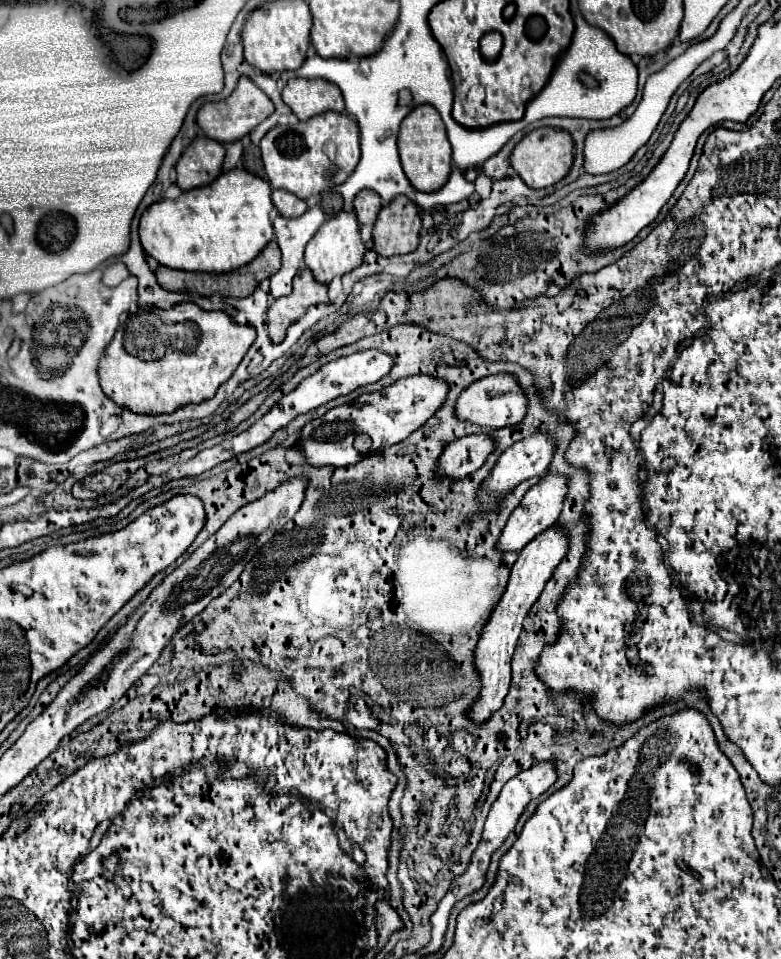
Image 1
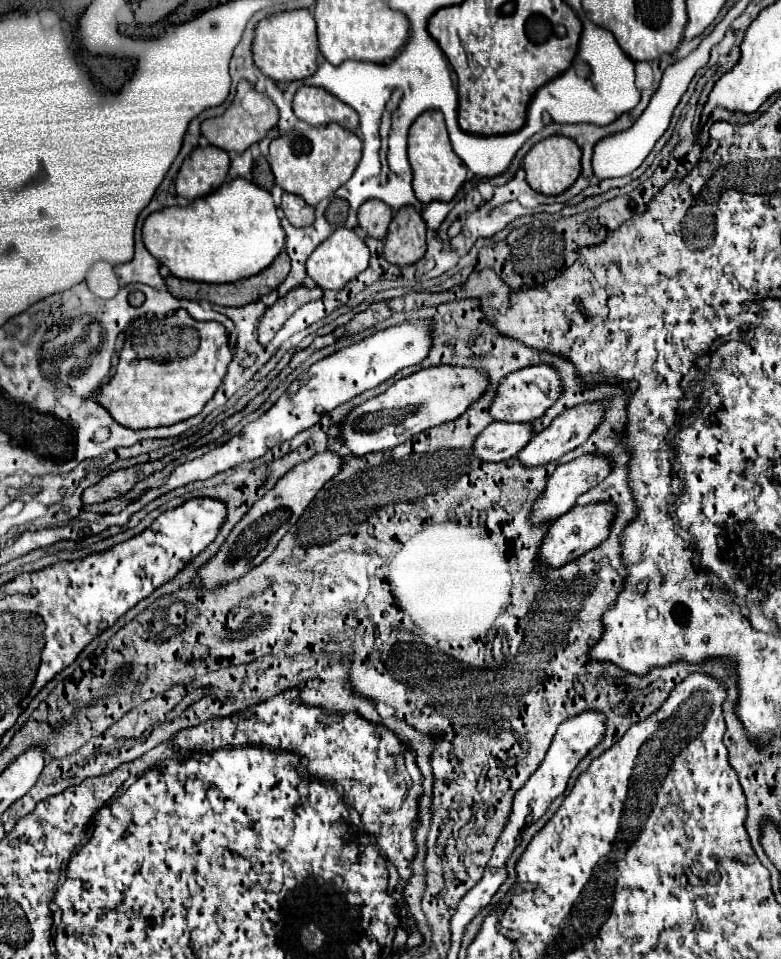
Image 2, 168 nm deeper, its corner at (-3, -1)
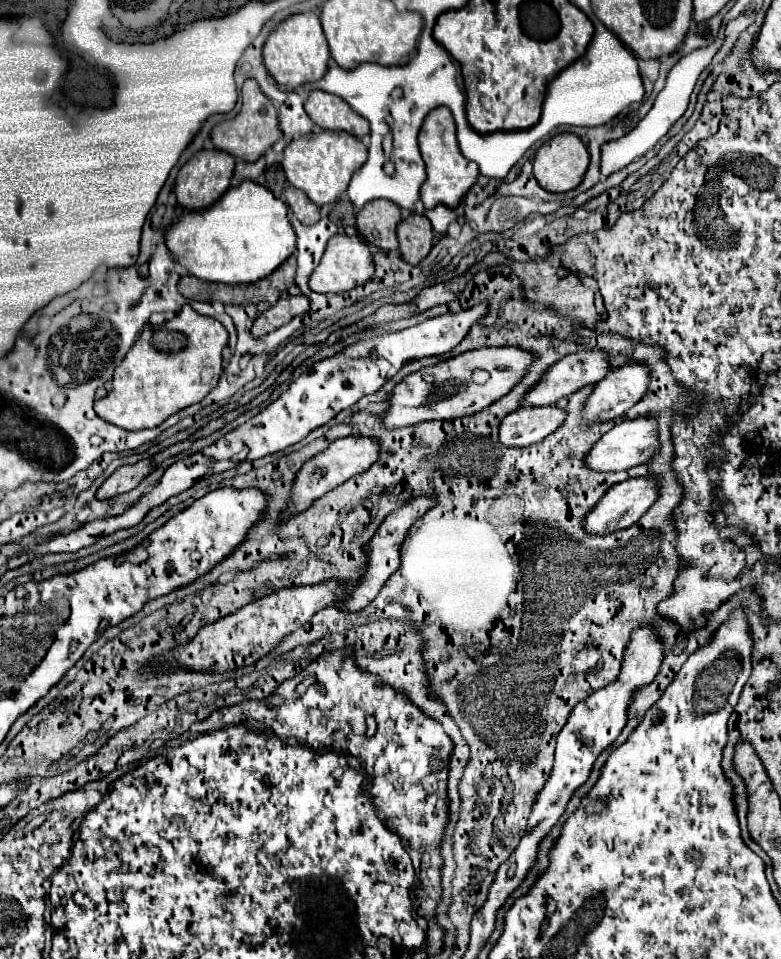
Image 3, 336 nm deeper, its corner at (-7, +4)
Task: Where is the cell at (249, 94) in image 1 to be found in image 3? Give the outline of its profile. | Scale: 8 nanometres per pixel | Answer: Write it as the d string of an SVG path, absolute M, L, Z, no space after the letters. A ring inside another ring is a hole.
M246 79L244 81L242 95L244 95L244 103L242 103L240 113L234 119L230 119L230 121L218 123L212 129L212 141L214 141L216 149L228 151L236 159L256 161L268 147L272 147L272 143L276 143L282 137L278 111L272 105L272 101L266 99L266 95L260 91L260 87L258 87L258 83L254 79Z

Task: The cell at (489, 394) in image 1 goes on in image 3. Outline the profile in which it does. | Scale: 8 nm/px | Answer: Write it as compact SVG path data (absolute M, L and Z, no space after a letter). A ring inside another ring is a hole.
M578 351L572 355L566 355L564 359L556 361L552 367L548 367L542 375L542 379L530 387L524 397L520 399L520 407L546 407L546 405L556 405L558 399L582 389L588 383L598 383L600 379L604 379L604 375L610 371L610 363L608 363L608 355L602 351Z

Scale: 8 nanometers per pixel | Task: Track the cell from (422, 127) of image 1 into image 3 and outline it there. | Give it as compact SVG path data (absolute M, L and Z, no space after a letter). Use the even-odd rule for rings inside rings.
M436 107L426 115L422 129L418 133L418 145L420 145L422 159L426 163L426 175L428 175L424 185L420 187L420 199L422 199L424 207L434 209L438 203L448 205L448 207L456 207L460 203L460 199L468 193L468 189L476 183L478 165L468 161L460 153L458 141L456 141L454 119L452 119L448 107Z

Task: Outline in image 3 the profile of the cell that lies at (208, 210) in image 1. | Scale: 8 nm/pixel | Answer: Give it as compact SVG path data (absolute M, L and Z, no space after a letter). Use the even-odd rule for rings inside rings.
M256 181L230 187L214 205L184 213L164 231L166 247L190 275L214 283L250 283L268 277L296 249L288 205Z

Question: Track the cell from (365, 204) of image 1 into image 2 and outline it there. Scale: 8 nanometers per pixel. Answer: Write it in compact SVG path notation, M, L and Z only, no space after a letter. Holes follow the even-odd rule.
M368 200L358 210L360 228L370 238L384 240L388 234L388 224L392 222L392 218L394 218L392 208L388 208L388 204L384 204L380 200Z

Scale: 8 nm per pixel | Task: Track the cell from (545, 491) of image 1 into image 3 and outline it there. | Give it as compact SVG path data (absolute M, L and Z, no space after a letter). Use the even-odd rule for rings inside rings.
M626 419L616 427L612 427L606 435L602 435L592 445L592 449L584 457L584 465L592 471L616 473L616 471L626 471L630 467L646 463L656 451L658 451L658 429L654 419L634 419L634 421Z

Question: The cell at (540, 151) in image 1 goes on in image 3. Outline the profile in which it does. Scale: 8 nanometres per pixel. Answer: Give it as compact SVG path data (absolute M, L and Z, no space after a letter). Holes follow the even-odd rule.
M572 133L554 135L534 157L534 177L546 191L570 191L588 169L588 151Z

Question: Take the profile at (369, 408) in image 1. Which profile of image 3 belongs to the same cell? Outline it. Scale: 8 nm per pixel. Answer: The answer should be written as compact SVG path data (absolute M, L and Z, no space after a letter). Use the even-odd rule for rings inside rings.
M482 347L476 351L462 353L458 357L440 361L432 369L422 369L420 373L410 373L404 383L398 383L388 397L388 407L384 411L382 425L386 429L398 429L416 425L420 421L434 419L456 419L482 411L502 395L506 395L524 375L532 361L532 355L516 347ZM484 369L490 373L490 379L484 385L472 381L472 373Z

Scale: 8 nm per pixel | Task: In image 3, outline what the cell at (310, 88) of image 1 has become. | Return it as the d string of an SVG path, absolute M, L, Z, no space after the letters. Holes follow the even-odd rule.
M312 91L304 103L310 119L322 129L350 131L358 139L370 133L370 125L364 117L354 113L348 103L326 91Z

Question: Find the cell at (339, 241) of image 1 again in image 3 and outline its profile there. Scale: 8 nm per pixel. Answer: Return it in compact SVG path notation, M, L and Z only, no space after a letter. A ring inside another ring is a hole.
M338 233L328 241L318 267L312 271L310 289L316 293L344 293L356 285L366 283L372 275L374 275L374 259L370 247L358 235Z

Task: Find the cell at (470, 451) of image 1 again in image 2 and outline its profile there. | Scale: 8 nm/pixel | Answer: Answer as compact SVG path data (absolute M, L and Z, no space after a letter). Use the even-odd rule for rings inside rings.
M492 422L476 438L474 454L484 462L502 462L516 456L516 452L520 452L520 448L524 448L524 444L528 444L532 436L534 436L532 424Z

